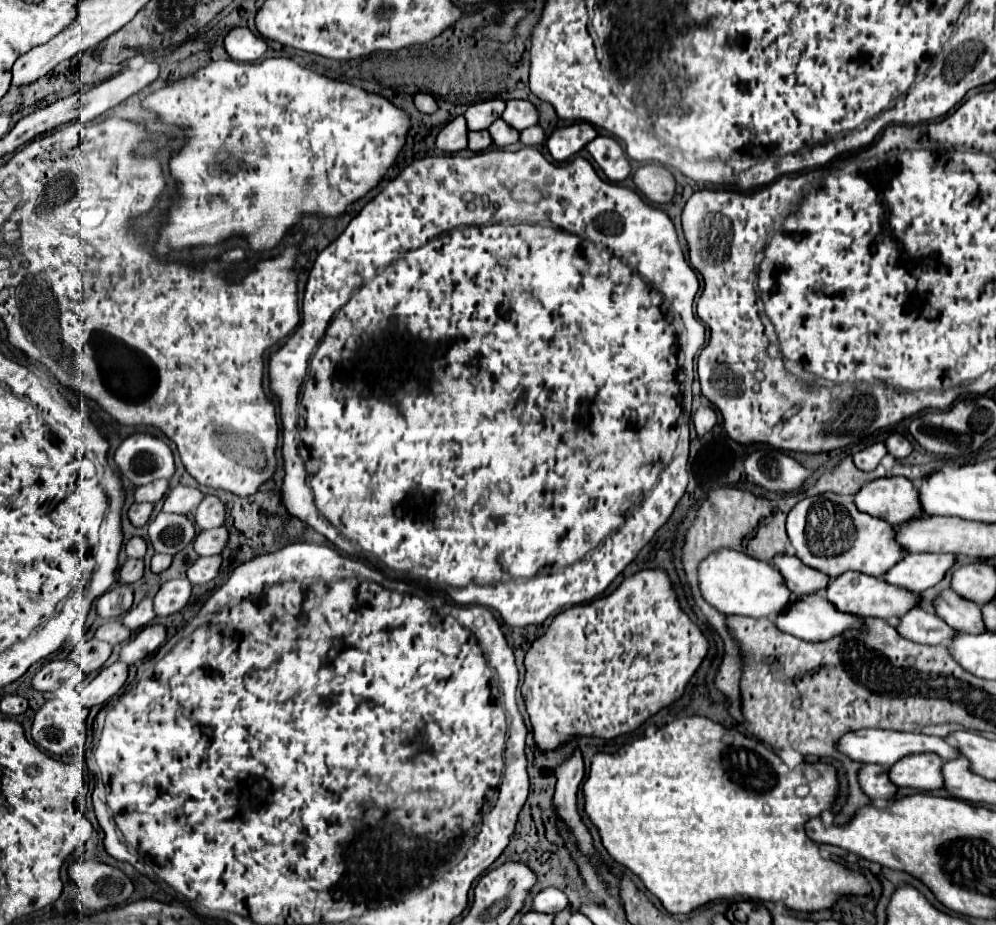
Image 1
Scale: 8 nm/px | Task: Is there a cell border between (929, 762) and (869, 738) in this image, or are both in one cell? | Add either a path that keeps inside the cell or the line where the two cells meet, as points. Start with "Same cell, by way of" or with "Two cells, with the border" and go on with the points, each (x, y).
Two cells, with the border (889, 768), (892, 765), (895, 765), (896, 761), (899, 761), (902, 757), (913, 755), (914, 753), (936, 753), (936, 755), (939, 755), (944, 761)

